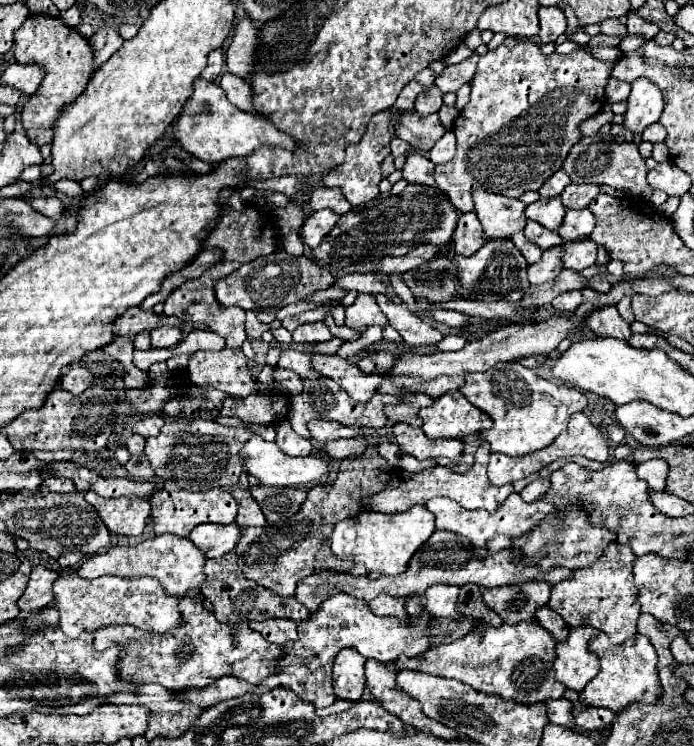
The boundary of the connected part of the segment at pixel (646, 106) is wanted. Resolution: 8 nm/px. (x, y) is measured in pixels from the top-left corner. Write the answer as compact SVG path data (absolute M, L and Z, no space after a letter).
M636 79L628 97L628 109L622 125L632 133L642 133L648 125L656 123L664 111L664 97L656 85L646 79Z

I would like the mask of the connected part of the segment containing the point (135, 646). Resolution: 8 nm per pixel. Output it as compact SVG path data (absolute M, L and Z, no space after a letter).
M184 597L180 601L180 611L186 623L178 629L158 635L140 631L132 625L110 625L94 633L94 647L98 651L104 651L108 647L120 645L122 651L116 669L118 677L130 683L158 683L166 689L204 687L208 685L208 679L216 681L224 675L232 675L252 685L258 685L262 679L276 673L276 661L282 653L282 647L268 643L248 625L218 623L214 613L206 611L190 597Z

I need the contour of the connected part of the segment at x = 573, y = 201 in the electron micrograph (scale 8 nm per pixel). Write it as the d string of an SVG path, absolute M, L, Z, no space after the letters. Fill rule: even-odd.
M572 183L562 191L560 199L562 199L566 209L584 209L584 207L588 207L588 203L600 191L602 191L600 185L578 185L578 183Z

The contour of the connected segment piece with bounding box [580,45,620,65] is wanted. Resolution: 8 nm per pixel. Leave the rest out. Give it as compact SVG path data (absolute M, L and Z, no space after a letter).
M582 45L580 49L586 49L592 53L592 57L608 63L608 65L616 65L618 57L620 57L620 49L618 47L590 47L590 45Z

